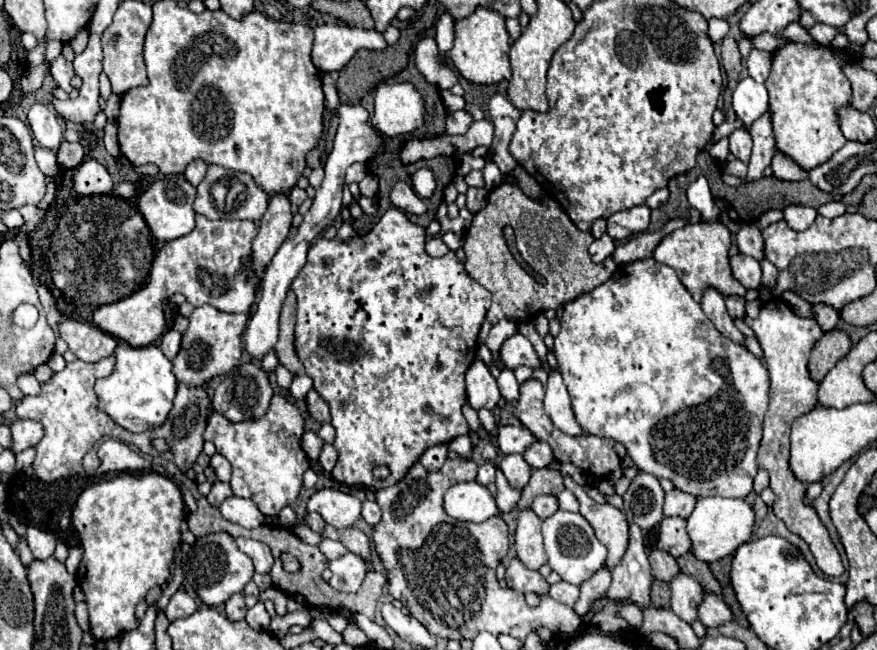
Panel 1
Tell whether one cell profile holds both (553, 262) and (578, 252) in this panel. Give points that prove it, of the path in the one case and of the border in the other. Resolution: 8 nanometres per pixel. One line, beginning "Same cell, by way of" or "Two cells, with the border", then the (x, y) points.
Same cell, by way of (564, 251)

